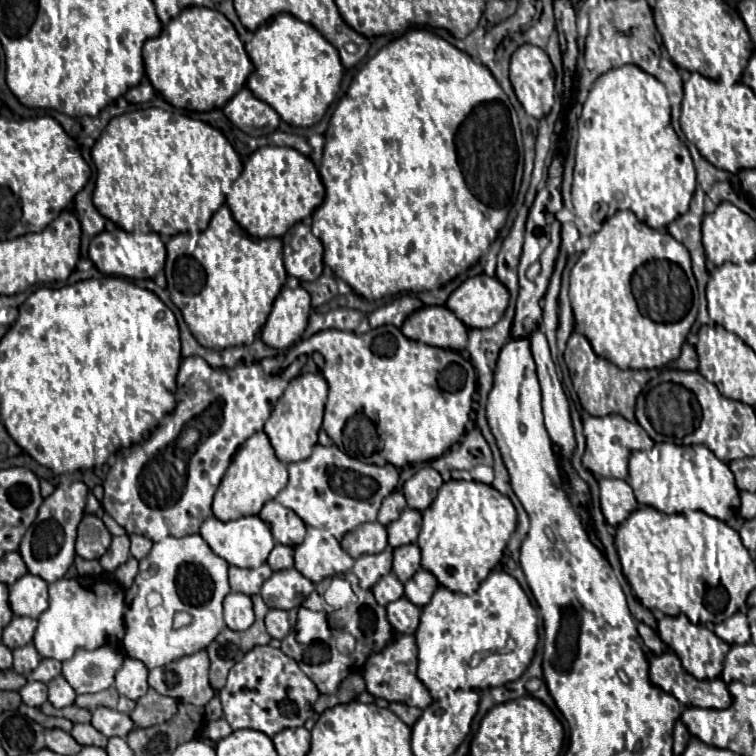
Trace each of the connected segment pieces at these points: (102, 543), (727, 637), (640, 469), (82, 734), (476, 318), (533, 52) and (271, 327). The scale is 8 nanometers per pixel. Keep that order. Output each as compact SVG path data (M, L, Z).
M86 514L78 526L78 538L76 538L76 554L86 560L98 560L112 542L112 534L106 530L104 522L94 516Z
M734 614L720 622L714 630L724 642L728 644L746 644L750 642L750 630L748 630L748 620L744 614Z
M660 442L654 444L652 450L636 450L634 454L630 454L626 482L632 486L638 504L652 506L666 514L702 510L708 516L728 522L740 510L740 490L736 488L732 470L702 444L678 446Z
M74 724L70 734L82 746L102 746L104 748L108 742L108 738L102 732L98 732L92 724Z
M478 274L460 284L450 294L446 306L468 328L490 328L502 318L508 300L508 288L498 278Z
M532 44L520 46L510 60L510 80L530 116L538 120L548 116L554 104L554 68L542 48Z
M284 286L282 292L278 294L278 298L274 300L274 306L272 306L272 312L268 316L268 322L266 326L262 328L262 340L272 346L272 348L286 348L294 342L298 342L302 338L302 332L308 324L308 316L310 316L310 294L298 286L298 288L288 288Z

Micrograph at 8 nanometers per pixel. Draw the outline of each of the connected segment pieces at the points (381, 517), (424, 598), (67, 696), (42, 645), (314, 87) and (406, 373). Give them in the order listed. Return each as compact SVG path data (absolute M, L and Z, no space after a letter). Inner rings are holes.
M394 490L390 496L384 498L382 502L382 508L378 512L378 522L388 526L390 522L394 522L398 518L398 514L406 508L406 498L400 490Z
M420 568L420 570L414 574L414 578L410 578L410 580L404 584L404 594L406 594L406 598L408 598L412 604L416 604L418 608L422 608L422 606L426 606L426 604L430 602L430 598L432 598L432 594L434 594L436 588L438 588L436 576L434 576L432 572Z
M58 676L54 680L48 682L48 700L56 706L56 708L64 708L74 704L76 700L76 692L74 688L66 682L64 676Z
M60 578L52 582L48 588L50 606L38 618L38 628L34 634L34 646L40 656L54 660L70 660L76 650L96 650L106 644L122 648L122 638L126 634L124 614L124 588L116 580L100 580L100 578Z
M278 14L254 32L254 38L246 44L246 52L254 62L248 88L256 98L270 104L292 126L308 128L322 120L340 90L344 66L338 50L314 26L292 14Z
M378 326L378 328L372 328L368 330L366 334L356 334L356 332L342 332L342 330L322 330L322 332L316 332L314 336L306 338L306 340L300 340L298 344L290 347L283 358L281 365L282 369L287 368L292 362L294 362L301 355L309 355L309 353L319 352L324 356L326 360L326 366L324 366L324 378L328 382L328 402L326 402L326 412L324 412L324 430L328 432L328 436L332 438L332 442L346 454L362 460L362 462L368 462L368 464L394 464L396 468L404 466L404 464L412 464L412 462L428 462L428 460L434 460L438 456L442 456L442 452L446 448L450 448L466 430L466 422L470 418L470 410L472 410L472 396L476 392L476 370L474 366L456 350L446 350L446 348L438 348L438 346L430 346L430 344L424 344L424 342L416 342L416 340L410 340L406 338L400 328L396 326Z

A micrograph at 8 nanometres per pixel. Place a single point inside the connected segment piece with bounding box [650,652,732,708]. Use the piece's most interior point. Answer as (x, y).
(667, 673)

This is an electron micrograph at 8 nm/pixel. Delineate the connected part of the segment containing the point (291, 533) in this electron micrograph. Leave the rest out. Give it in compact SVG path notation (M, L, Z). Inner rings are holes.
M270 500L264 504L262 512L258 514L272 530L276 542L286 546L298 546L306 534L306 524L278 500Z

